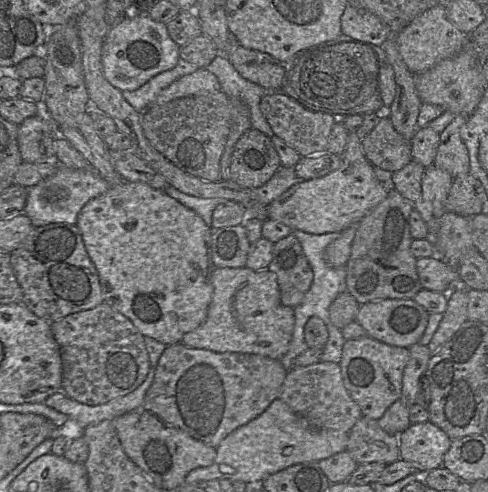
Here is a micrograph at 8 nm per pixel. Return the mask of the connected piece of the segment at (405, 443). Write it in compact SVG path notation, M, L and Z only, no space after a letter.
M429 420L412 423L398 435L400 459L410 462L424 475L442 467L445 453L452 440Z

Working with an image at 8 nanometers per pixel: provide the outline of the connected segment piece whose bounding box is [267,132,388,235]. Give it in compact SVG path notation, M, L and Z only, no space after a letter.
M349 132L345 151L341 155L341 166L320 178L294 184L269 204L268 219L283 223L293 230L316 235L340 233L349 226L357 225L388 195L388 191L376 178L361 141L355 132Z

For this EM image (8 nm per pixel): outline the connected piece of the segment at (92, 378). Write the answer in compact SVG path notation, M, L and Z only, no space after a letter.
M107 303L69 314L53 323L51 329L62 359L62 392L69 398L89 406L105 404L137 389L150 370L144 336L129 318Z

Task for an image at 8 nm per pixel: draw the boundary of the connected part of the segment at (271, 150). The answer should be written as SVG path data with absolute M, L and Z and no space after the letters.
M251 128L239 138L234 147L229 180L242 188L258 188L280 167L280 158L271 138Z

